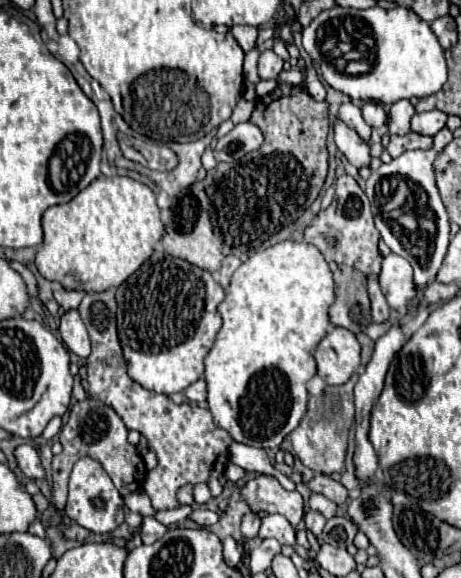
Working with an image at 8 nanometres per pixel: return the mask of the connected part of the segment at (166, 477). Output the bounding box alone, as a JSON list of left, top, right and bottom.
[79,290,233,510]

